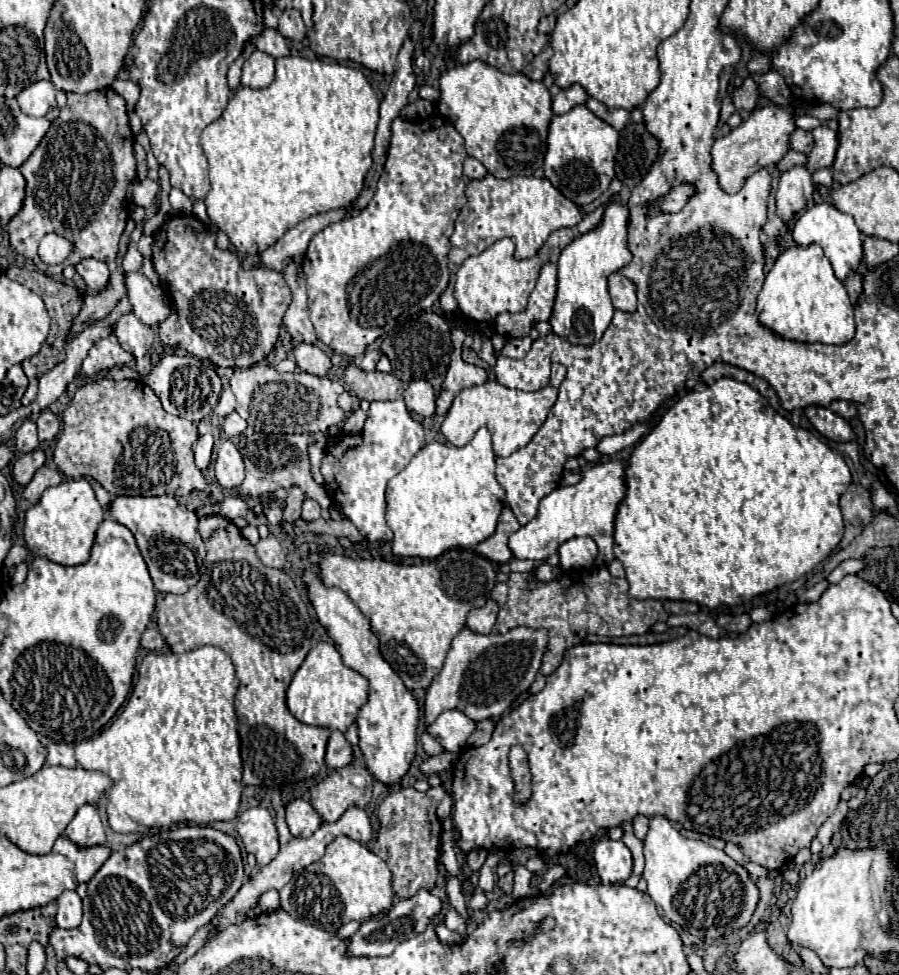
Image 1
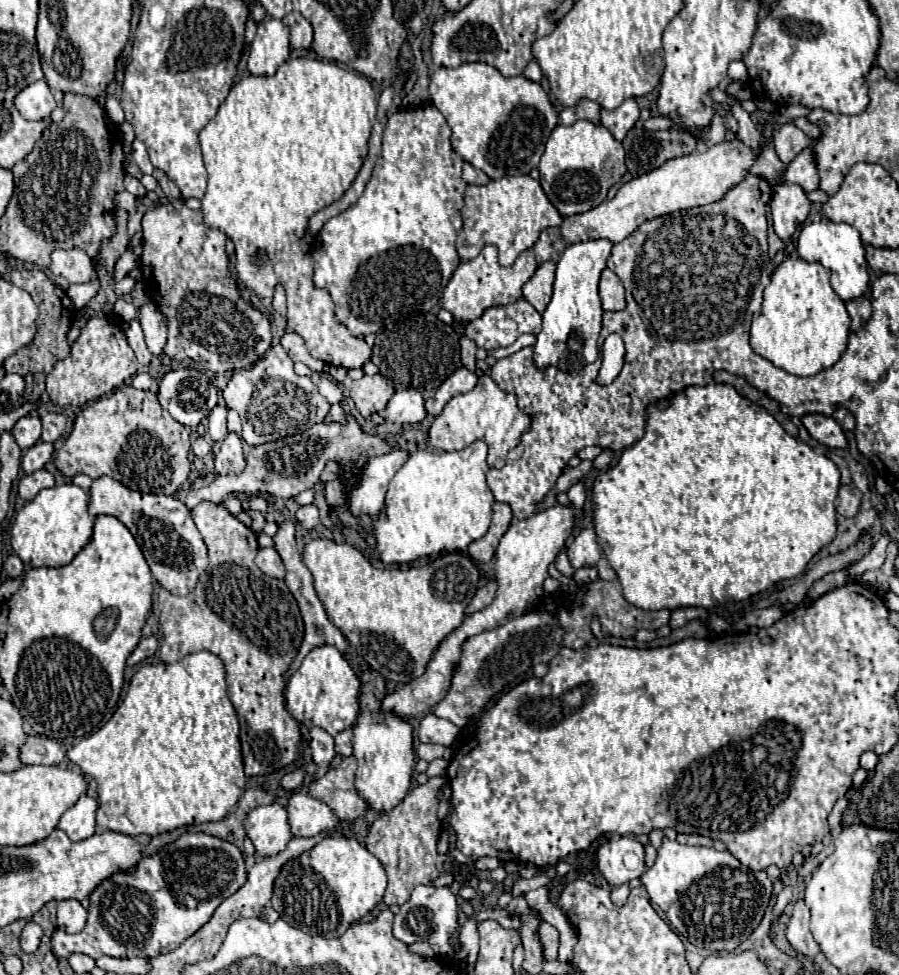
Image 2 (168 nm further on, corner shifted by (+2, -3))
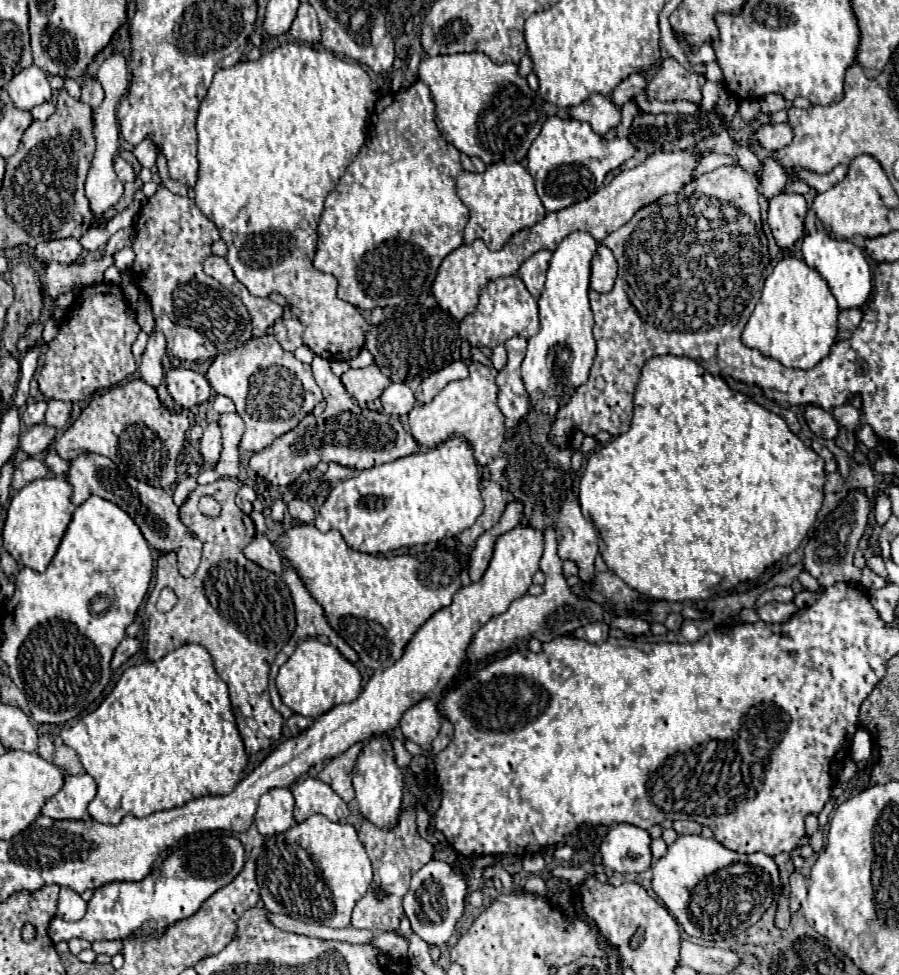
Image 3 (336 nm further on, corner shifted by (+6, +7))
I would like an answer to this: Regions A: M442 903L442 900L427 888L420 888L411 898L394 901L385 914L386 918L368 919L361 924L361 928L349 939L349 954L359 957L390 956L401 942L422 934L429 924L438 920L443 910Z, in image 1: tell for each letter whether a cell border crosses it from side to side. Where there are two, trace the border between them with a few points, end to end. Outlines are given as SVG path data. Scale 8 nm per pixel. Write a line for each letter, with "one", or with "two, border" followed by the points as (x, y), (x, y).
A: one

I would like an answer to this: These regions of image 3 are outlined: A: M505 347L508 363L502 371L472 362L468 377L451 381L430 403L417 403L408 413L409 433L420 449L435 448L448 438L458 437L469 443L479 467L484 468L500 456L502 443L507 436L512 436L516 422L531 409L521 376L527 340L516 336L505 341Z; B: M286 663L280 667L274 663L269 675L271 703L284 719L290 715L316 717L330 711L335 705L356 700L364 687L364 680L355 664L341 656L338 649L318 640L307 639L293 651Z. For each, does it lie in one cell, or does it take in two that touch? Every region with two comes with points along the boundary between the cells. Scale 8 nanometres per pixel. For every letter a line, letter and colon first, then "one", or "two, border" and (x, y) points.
A: two, border (499, 372), (494, 379), (496, 404), (503, 414), (504, 429), (507, 435)
B: two, border (278, 671), (274, 675), (275, 689), (281, 700), (293, 712)

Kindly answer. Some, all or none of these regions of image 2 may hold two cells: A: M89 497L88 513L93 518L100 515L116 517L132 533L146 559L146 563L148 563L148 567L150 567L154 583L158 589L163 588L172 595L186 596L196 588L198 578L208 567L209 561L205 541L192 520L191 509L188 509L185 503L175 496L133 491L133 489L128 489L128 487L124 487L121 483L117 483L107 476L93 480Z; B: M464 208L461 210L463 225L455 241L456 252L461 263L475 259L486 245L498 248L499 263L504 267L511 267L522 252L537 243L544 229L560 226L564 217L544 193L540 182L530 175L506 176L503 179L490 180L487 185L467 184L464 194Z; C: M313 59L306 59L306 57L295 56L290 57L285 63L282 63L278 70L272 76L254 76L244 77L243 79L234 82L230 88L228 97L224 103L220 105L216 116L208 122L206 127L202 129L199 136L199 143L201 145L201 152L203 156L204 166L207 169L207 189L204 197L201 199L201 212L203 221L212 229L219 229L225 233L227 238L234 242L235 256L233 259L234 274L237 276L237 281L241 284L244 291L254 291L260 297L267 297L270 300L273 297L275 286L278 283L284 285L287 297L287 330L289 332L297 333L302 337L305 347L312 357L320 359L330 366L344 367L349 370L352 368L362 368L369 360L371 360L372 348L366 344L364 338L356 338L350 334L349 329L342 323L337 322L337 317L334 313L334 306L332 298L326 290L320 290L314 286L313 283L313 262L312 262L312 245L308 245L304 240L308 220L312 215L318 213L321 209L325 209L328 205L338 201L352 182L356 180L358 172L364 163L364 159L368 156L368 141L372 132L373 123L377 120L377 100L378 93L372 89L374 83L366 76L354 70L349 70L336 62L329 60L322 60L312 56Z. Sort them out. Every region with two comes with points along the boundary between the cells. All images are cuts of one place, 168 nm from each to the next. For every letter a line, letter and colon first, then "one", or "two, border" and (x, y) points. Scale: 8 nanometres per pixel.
A: one
B: one
C: one

